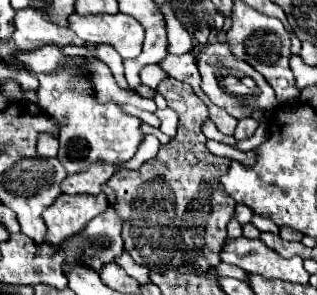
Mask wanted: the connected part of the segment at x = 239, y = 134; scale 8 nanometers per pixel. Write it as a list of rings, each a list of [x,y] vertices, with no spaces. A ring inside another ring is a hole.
[[[245,118],[238,122],[234,131],[234,137],[237,140],[246,140],[252,137],[261,123],[253,118]]]

